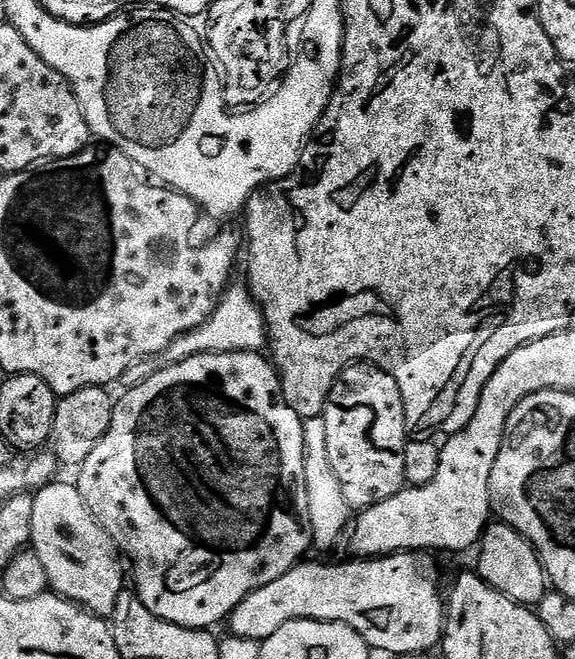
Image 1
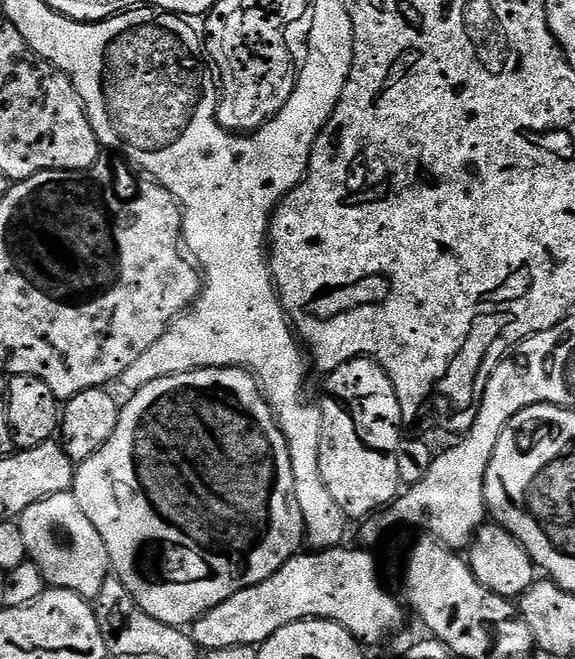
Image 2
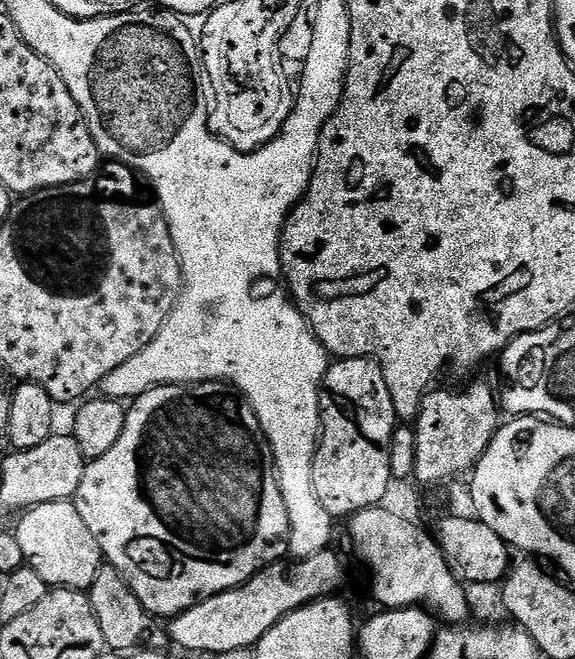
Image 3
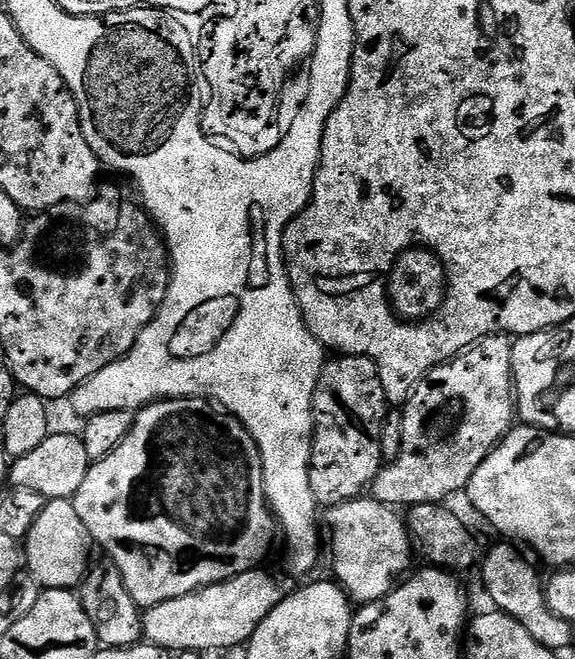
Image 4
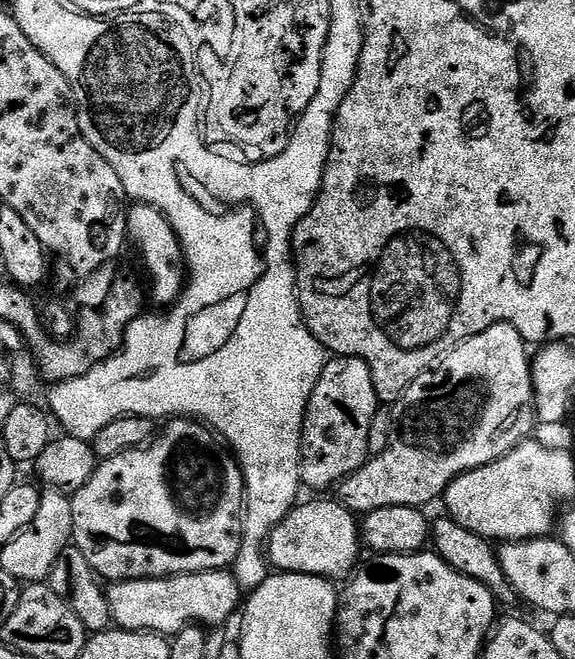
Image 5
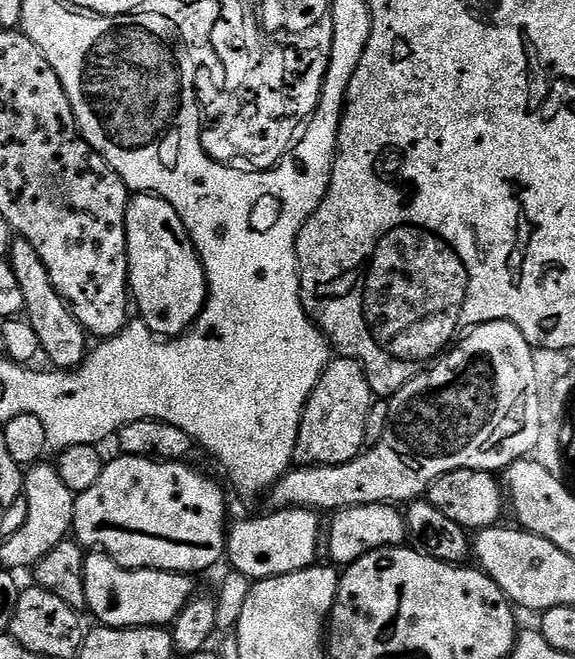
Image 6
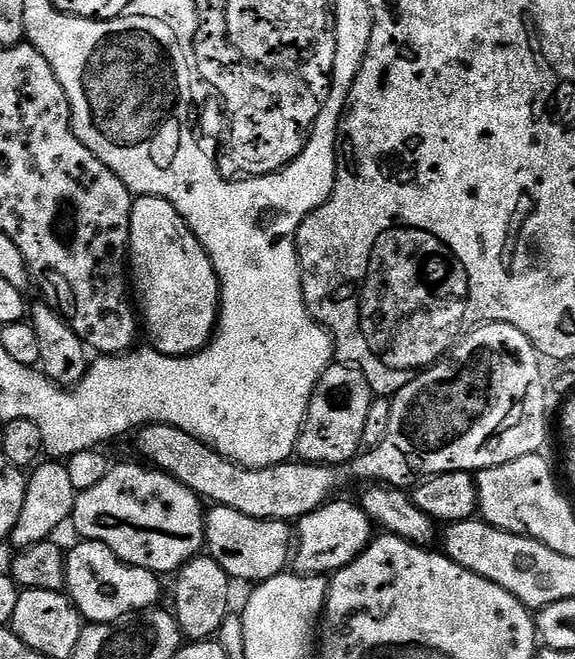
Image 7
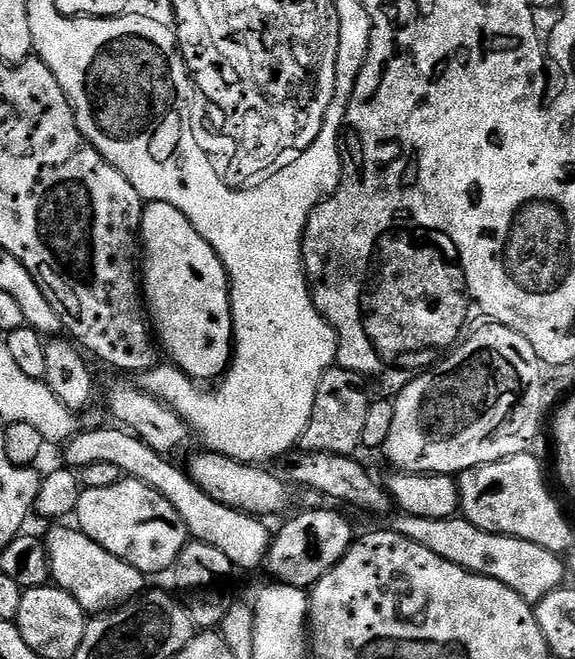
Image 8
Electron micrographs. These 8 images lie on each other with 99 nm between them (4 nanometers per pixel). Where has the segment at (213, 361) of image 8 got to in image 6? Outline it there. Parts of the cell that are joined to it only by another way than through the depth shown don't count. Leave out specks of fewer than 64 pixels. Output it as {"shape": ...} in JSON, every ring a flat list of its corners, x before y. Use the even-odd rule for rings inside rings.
{"shape":[[135,193,129,197,126,210,126,250,128,251,128,290,139,319,156,336,183,336,202,314,208,300,208,275,200,261,198,250,182,222,178,210,160,196]]}

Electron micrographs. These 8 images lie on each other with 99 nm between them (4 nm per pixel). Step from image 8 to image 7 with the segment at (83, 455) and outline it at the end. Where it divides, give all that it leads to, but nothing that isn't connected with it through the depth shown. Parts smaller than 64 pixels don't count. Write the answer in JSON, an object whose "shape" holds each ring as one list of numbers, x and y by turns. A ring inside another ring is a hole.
{"shape":[[212,506,204,517,204,542,207,555,213,556,233,581,259,582,281,575,290,564,290,545,294,532,286,520,259,520,238,510]]}

